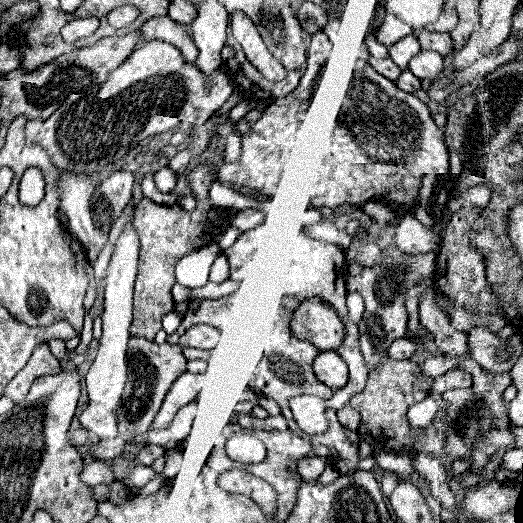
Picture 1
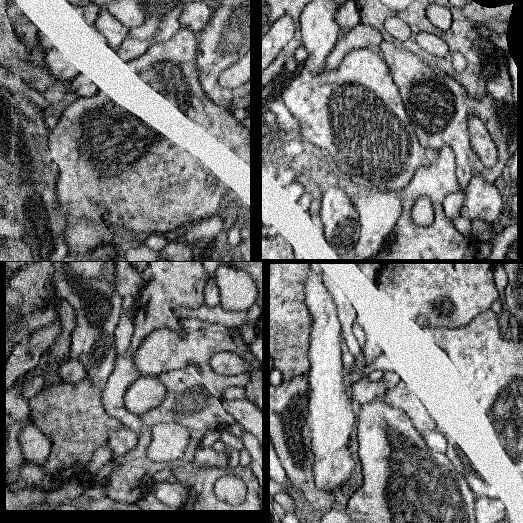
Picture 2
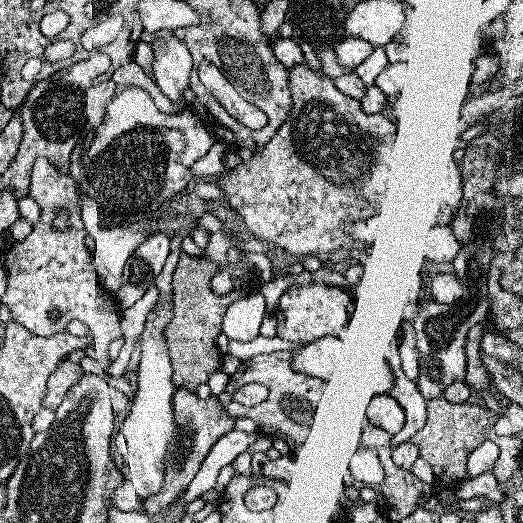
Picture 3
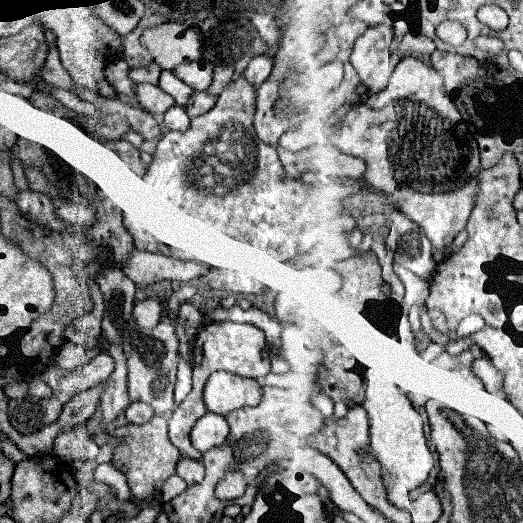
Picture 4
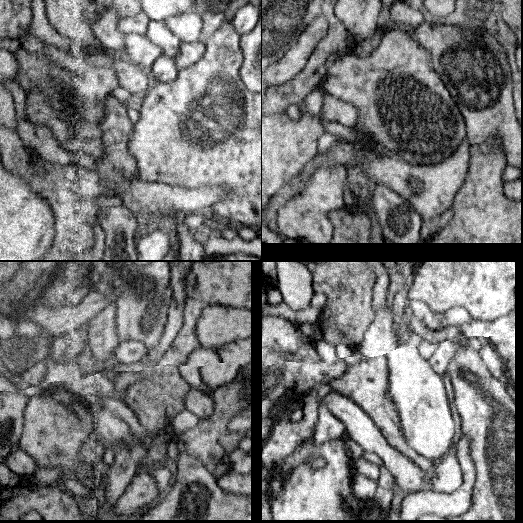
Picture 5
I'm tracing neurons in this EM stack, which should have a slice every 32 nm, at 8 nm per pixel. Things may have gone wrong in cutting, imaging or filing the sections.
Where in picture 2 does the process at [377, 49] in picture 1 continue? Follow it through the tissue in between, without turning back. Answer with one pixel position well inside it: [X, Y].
[145, 33]

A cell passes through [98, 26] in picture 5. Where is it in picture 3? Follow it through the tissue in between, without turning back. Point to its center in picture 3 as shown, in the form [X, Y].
[487, 65]

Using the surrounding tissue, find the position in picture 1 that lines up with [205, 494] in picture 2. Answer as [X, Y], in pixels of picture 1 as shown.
[276, 462]

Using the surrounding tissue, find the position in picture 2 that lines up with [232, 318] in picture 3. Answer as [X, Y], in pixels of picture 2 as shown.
[246, 288]

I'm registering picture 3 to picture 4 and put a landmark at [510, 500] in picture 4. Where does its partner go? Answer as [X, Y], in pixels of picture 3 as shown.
[43, 491]

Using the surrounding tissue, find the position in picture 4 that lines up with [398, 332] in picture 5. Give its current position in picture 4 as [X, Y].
[414, 341]

